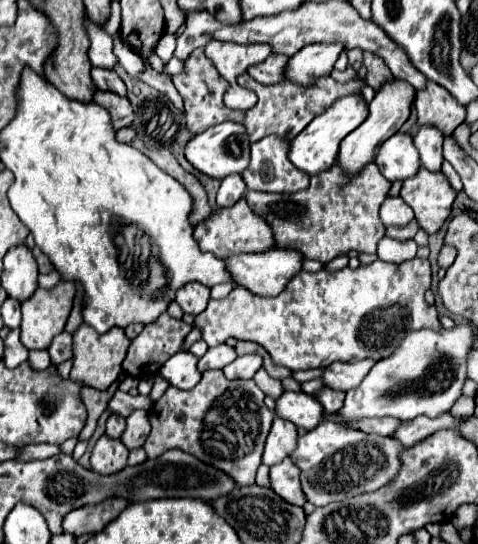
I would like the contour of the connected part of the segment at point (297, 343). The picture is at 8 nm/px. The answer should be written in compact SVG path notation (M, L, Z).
M413 258L403 264L387 264L375 260L371 264L361 264L357 270L345 268L339 272L329 272L327 268L319 272L297 272L285 290L275 298L260 298L246 288L234 286L227 298L211 300L205 312L195 316L195 326L203 330L203 340L207 346L223 344L229 338L249 340L261 344L275 364L289 370L309 370L325 368L333 362L355 362L355 360L381 360L389 356L393 348L411 332L421 328L441 328L437 320L435 306L425 302L425 292L431 288L431 266L429 260Z

